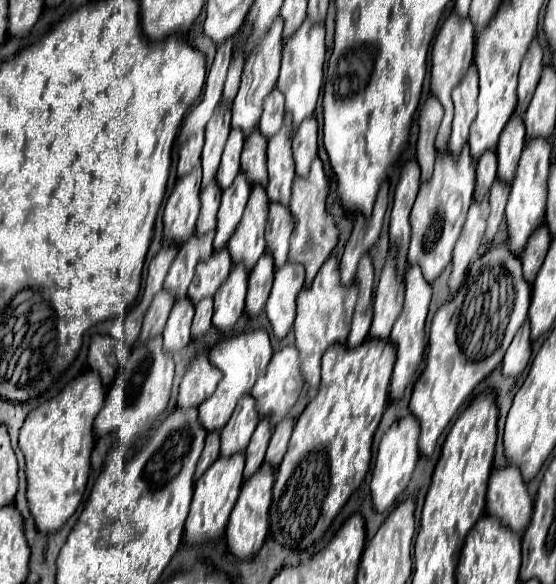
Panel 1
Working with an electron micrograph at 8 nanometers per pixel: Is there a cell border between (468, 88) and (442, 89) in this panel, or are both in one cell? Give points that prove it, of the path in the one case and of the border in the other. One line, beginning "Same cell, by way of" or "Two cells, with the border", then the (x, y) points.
Two cells, with the border (449, 153), (449, 139), (455, 112), (452, 98), (453, 89), (462, 81), (470, 66), (473, 65)

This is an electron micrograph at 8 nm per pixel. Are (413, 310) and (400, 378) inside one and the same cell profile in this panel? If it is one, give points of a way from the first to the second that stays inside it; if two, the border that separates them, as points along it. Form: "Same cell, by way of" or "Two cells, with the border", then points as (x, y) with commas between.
Same cell, by way of (403, 353)

